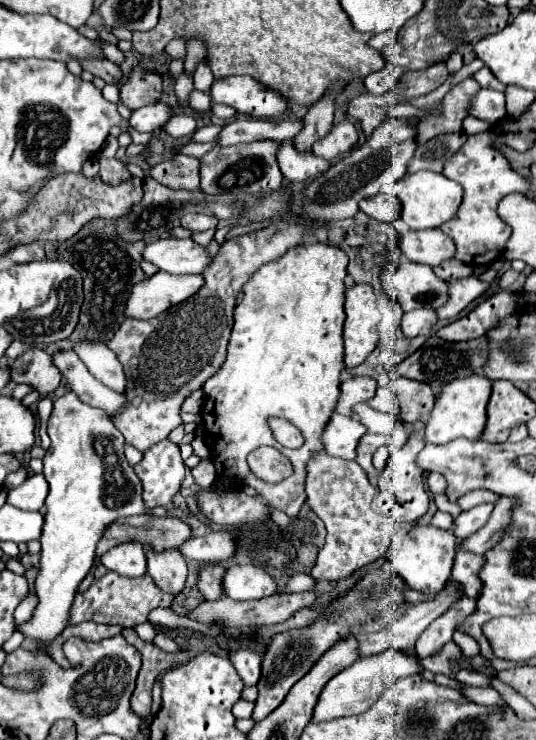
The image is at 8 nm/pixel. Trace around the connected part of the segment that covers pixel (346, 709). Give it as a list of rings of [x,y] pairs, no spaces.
[[[386,649],[378,655],[358,659],[348,669],[334,675],[328,681],[328,685],[322,689],[320,699],[318,699],[318,703],[314,707],[314,713],[312,713],[312,723],[324,723],[324,721],[332,721],[332,719],[338,719],[338,717],[360,715],[378,699],[378,695],[382,693],[382,689],[388,683],[392,683],[400,677],[406,677],[406,675],[420,673],[420,671],[422,671],[422,665],[418,663],[418,659],[408,657],[406,653],[402,653],[398,649]]]

